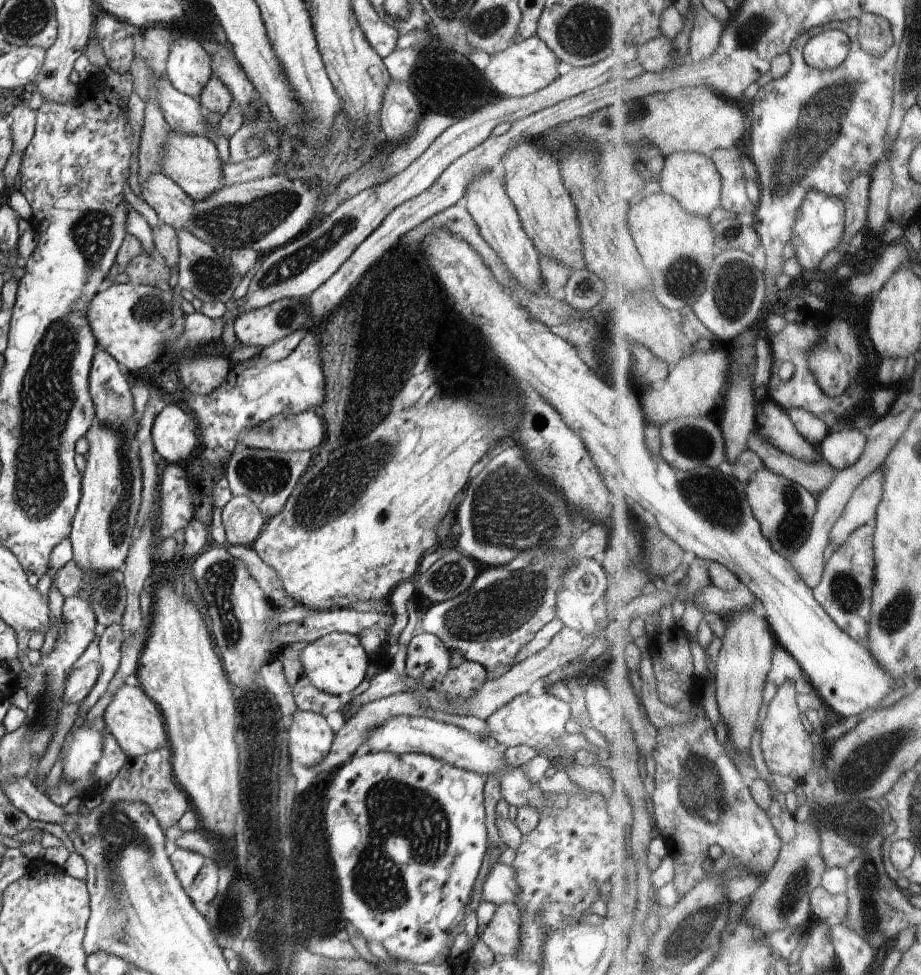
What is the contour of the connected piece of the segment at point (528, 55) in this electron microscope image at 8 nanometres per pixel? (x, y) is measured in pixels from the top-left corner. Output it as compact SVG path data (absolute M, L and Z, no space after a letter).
M537 35L517 41L504 52L498 52L490 58L490 64L484 70L485 77L498 91L501 97L524 97L546 88L560 76L558 71L560 61L554 52L538 38Z

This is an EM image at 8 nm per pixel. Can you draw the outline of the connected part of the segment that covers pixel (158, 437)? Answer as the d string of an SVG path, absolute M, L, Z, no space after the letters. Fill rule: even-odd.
M181 404L160 405L152 424L152 442L155 452L164 460L186 465L198 447L196 418Z

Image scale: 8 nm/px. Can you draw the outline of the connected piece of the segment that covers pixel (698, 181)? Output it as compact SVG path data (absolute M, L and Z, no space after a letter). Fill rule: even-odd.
M694 151L674 152L667 156L666 168L662 173L662 178L659 180L661 190L676 196L681 204L684 204L686 210L709 218L712 212L722 205L724 196L724 178L720 168L712 157Z

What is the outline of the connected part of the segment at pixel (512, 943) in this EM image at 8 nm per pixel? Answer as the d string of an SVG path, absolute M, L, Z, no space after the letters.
M500 904L494 914L496 916L490 920L480 939L490 952L500 954L504 958L516 959L518 952L522 950L520 914L512 904Z

